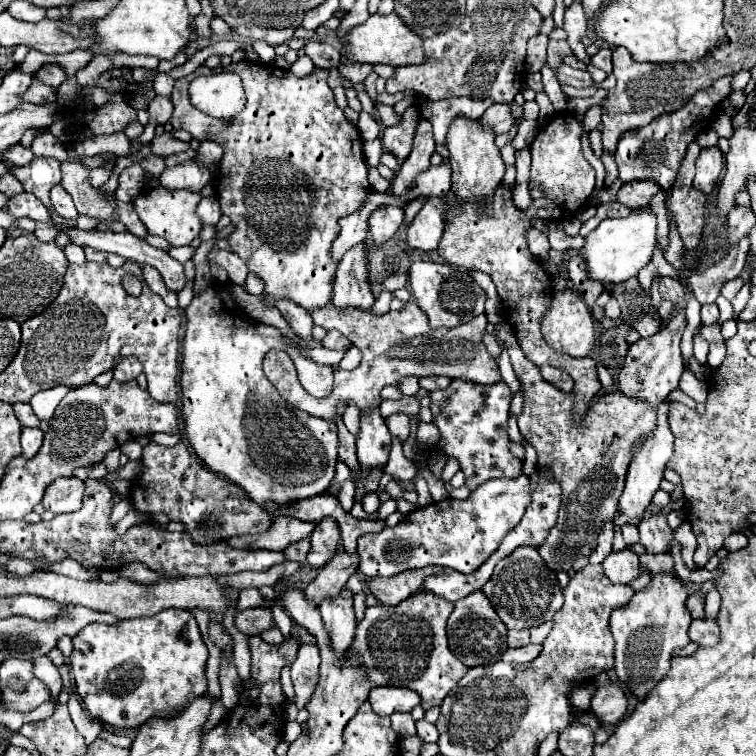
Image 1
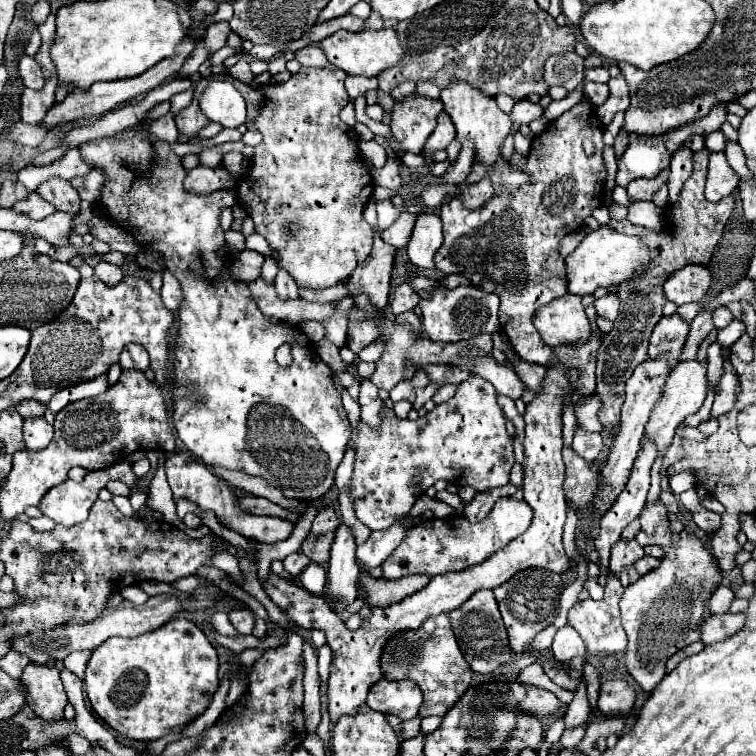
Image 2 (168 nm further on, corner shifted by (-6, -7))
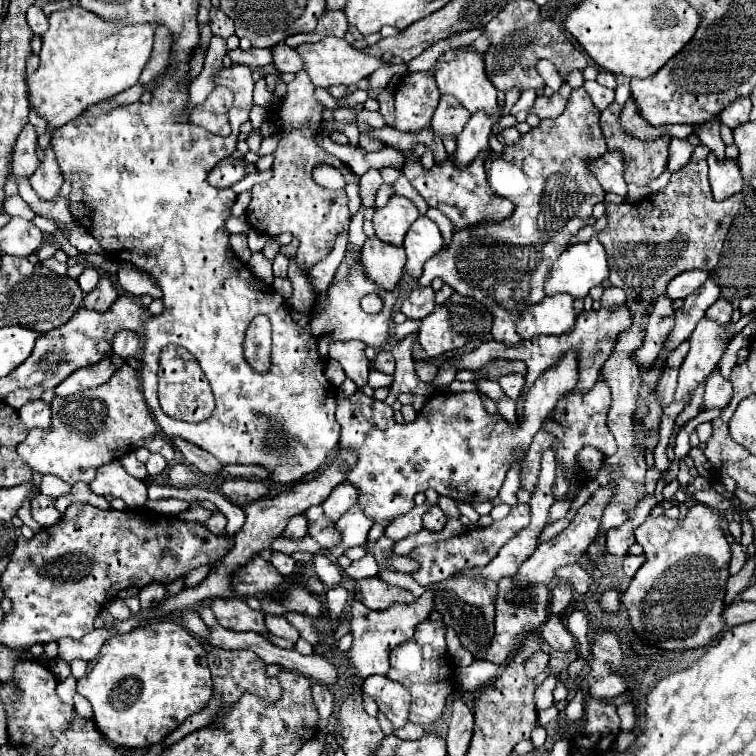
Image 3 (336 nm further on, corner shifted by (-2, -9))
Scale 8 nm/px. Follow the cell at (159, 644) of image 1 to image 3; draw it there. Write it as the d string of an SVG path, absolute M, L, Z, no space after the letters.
M151 621L133 633L107 639L95 661L87 665L87 673L77 681L77 693L89 699L95 723L109 741L123 747L143 749L163 741L187 717L199 713L209 703L213 683L207 651L183 625L175 621Z

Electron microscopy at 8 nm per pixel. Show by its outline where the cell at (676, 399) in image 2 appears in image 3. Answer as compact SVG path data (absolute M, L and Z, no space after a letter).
M701 319L695 331L691 333L691 349L679 369L679 383L673 401L687 401L695 395L697 387L705 381L709 373L715 371L727 341L731 339L731 323L717 325L715 321Z

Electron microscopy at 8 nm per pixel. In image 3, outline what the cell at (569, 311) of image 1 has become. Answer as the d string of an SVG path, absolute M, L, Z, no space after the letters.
M551 295L521 313L517 321L517 331L523 339L533 339L543 333L563 335L575 327L577 317L579 313L573 307L573 297Z

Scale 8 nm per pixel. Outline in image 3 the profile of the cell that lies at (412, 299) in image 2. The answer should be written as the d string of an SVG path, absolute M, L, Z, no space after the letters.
M417 287L403 299L399 311L405 313L409 319L423 319L433 311L433 307L435 307L435 291L431 287Z

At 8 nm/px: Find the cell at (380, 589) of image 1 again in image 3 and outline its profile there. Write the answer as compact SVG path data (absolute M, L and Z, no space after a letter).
M369 577L369 579L359 579L357 581L357 597L359 601L375 611L389 609L395 603L411 603L415 601L415 595L407 589L393 587L379 577Z

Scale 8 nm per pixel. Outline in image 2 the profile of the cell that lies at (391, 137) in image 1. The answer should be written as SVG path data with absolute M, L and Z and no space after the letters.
M417 93L395 101L389 125L395 139L405 147L405 151L419 153L425 147L427 137L437 127L437 115L441 109L441 99L423 97Z

